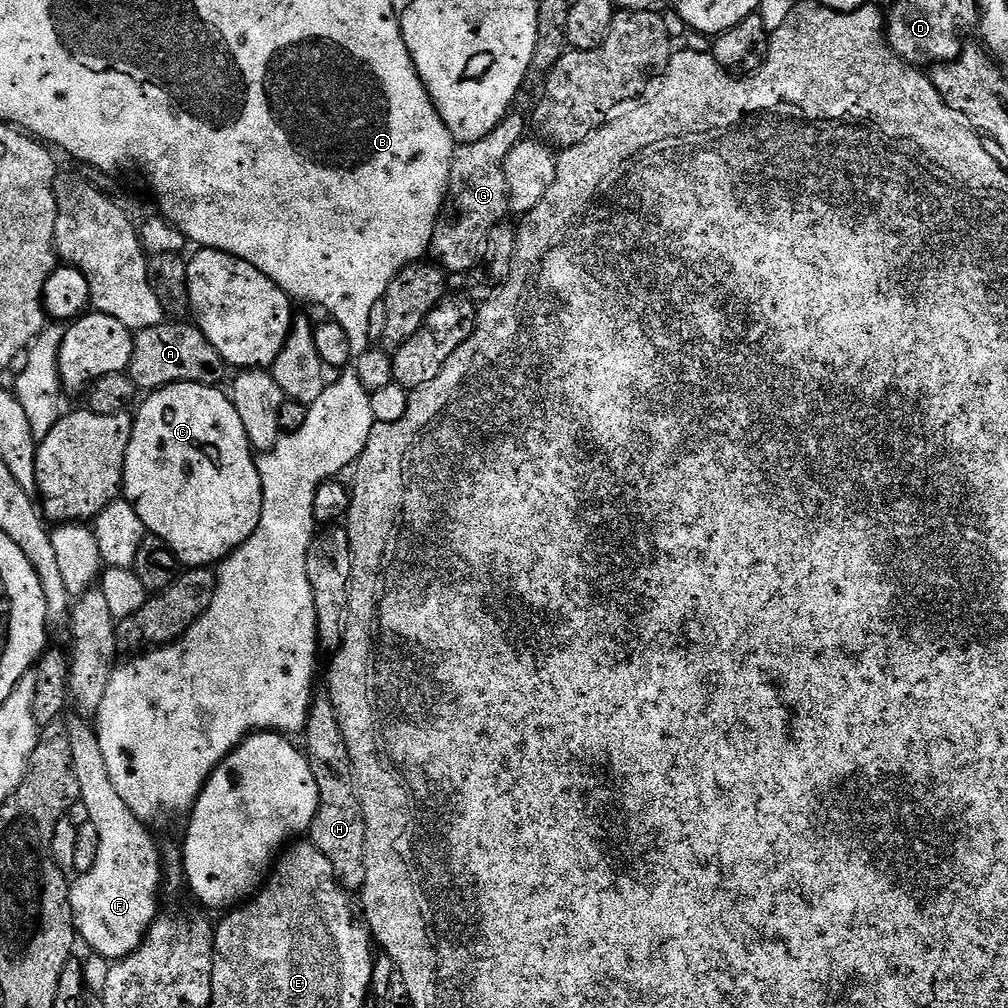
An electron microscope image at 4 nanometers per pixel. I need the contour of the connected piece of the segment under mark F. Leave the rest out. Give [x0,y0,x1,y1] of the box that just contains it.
[66,714,165,962]

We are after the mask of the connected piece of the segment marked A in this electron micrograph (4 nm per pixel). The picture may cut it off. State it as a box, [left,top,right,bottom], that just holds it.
[128,322,226,390]

